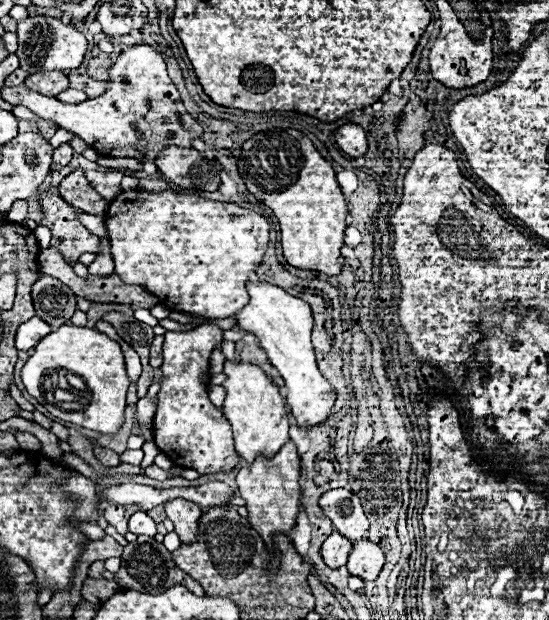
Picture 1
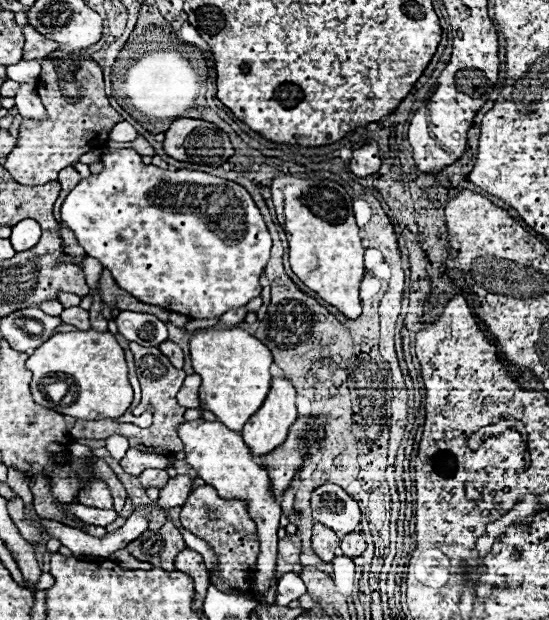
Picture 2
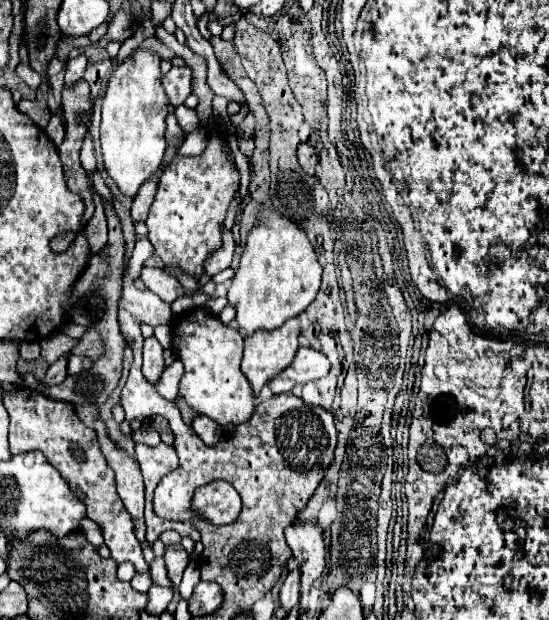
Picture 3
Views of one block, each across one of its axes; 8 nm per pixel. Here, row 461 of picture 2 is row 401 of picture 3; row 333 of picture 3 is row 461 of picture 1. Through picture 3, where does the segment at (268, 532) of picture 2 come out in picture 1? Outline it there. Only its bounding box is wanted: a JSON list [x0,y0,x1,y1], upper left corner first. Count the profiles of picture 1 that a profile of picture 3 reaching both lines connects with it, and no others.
[154,324,240,474]

